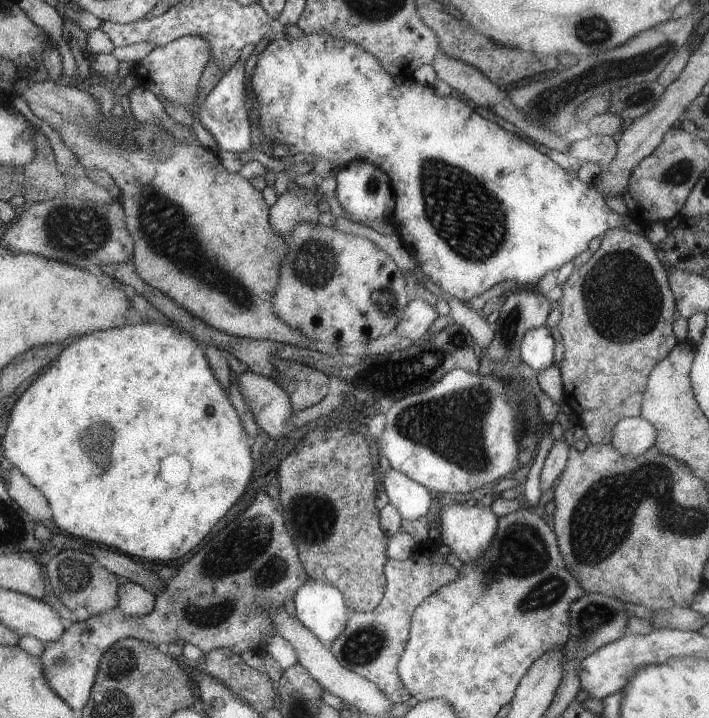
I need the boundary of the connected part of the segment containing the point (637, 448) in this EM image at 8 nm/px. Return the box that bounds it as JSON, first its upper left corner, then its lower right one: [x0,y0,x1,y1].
[611,417,656,456]

